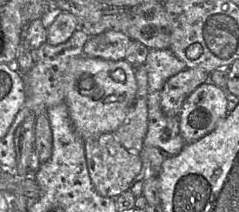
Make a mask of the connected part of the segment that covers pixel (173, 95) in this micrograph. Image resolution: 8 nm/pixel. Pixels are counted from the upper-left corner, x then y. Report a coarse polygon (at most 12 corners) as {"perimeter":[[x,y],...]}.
{"perimeter":[[187,68],[170,77],[161,108],[178,116],[188,96],[210,73]]}

